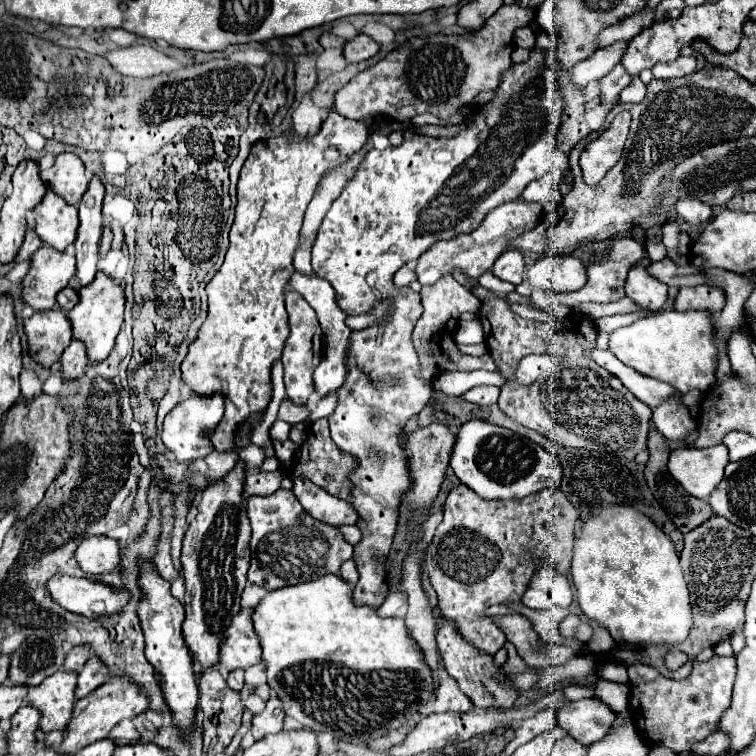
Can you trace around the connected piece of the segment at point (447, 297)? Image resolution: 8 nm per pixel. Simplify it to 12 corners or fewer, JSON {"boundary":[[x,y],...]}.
{"boundary":[[452,276],[422,286],[424,314],[412,342],[418,378],[496,372],[490,354],[462,356],[453,333],[480,300]]}

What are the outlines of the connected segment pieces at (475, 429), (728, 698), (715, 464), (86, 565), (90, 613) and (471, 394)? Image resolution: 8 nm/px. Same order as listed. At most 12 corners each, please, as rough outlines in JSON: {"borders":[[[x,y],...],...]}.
{"borders":[[[484,420],[460,428],[450,466],[486,500],[558,488],[560,462]],[[736,658],[684,680],[628,666],[630,706],[650,744],[686,754],[718,730]],[[676,448],[668,470],[706,500],[724,478],[728,448]],[[90,536],[74,558],[82,572],[96,576],[118,566],[116,540]],[[54,576],[46,592],[64,610],[98,618],[128,592],[92,578]],[[476,386],[462,394],[478,406],[496,404],[500,388]]]}

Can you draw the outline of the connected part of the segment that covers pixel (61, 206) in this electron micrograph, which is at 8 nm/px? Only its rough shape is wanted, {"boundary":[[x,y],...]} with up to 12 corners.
{"boundary":[[46,192],[32,212],[34,232],[64,252],[78,228],[76,206]]}

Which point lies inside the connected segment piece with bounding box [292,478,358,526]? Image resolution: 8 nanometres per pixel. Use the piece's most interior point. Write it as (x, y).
(329, 509)

